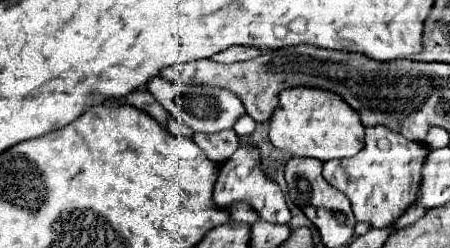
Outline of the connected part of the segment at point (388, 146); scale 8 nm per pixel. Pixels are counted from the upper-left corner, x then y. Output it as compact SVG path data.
M377 125L365 129L365 147L355 157L327 161L323 165L323 177L349 197L357 221L365 221L373 229L385 229L417 201L427 155L429 149L423 143L409 141L399 133L391 133L391 129Z

